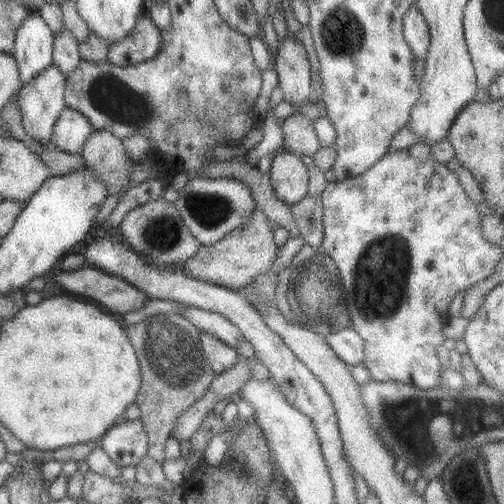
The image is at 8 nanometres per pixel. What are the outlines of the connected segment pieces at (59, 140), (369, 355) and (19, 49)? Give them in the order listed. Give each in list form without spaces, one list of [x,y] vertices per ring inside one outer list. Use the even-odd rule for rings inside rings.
[[[66,107],[53,124],[49,142],[61,152],[79,155],[81,144],[87,140],[92,130],[85,116]]]
[[[426,143],[387,152],[355,178],[326,181],[319,200],[323,230],[319,248],[331,259],[339,274],[350,327],[363,340],[361,365],[369,378],[423,390],[435,388],[441,371],[437,345],[445,342],[442,330],[449,317],[449,302],[457,292],[488,278],[503,255],[499,245],[487,242],[481,235],[482,216],[476,204],[463,193],[449,166],[431,158]]]
[[[28,12],[28,16],[19,25],[10,55],[15,58],[19,82],[23,86],[52,64],[54,34],[37,12]]]

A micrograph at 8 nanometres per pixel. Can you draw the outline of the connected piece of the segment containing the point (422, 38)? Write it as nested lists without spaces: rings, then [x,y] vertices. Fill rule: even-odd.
[[[414,4],[402,17],[401,30],[403,41],[413,57],[424,59],[428,48],[427,27]]]

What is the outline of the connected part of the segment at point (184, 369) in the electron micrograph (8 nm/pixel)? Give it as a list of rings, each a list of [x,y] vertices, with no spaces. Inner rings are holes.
[[[159,313],[145,316],[143,320],[124,327],[124,331],[139,361],[141,382],[134,403],[139,409],[138,421],[142,424],[145,436],[147,436],[146,456],[162,464],[165,460],[164,443],[170,436],[171,427],[177,415],[207,392],[209,383],[215,374],[203,356],[198,330],[181,315]]]

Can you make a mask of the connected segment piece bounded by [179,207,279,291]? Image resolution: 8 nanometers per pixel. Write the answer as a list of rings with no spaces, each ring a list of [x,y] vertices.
[[[255,207],[251,215],[247,217],[247,223],[239,226],[238,230],[233,229],[227,232],[221,239],[209,246],[200,246],[197,253],[179,267],[183,273],[195,280],[240,291],[242,287],[250,283],[250,280],[270,270],[277,257],[277,249],[279,246],[275,246],[272,240],[269,220]]]

